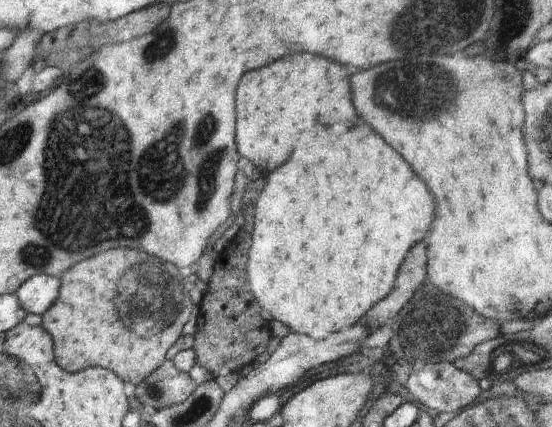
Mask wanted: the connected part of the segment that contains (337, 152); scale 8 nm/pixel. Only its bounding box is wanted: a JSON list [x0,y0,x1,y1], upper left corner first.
[245,124,436,340]

